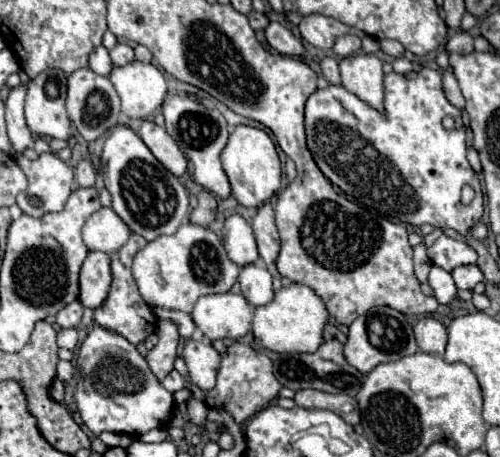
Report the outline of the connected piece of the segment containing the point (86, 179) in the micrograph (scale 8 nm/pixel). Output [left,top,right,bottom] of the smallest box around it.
[75,160,95,188]

